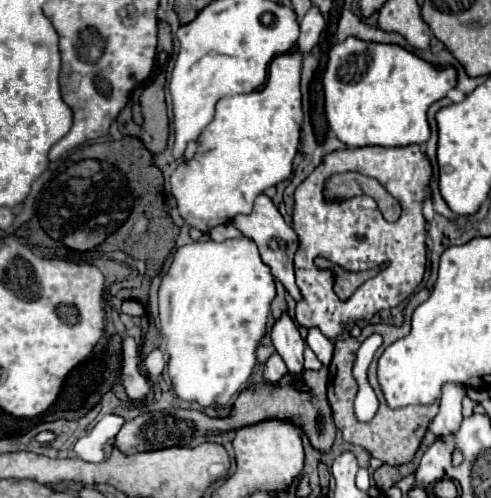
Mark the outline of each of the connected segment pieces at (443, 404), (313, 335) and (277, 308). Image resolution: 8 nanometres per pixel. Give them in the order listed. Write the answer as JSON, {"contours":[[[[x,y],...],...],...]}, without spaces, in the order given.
{"contours":[[[[445,384],[443,396],[441,396],[441,402],[439,402],[439,412],[429,426],[429,430],[435,436],[449,436],[449,434],[457,432],[457,428],[461,426],[461,420],[463,420],[463,414],[461,414],[463,396],[465,396],[463,386]]],[[[311,328],[311,330],[309,330],[307,346],[317,354],[317,358],[321,360],[323,366],[329,366],[331,356],[333,356],[333,344],[331,344],[331,340],[327,340],[317,328]]],[[[275,280],[275,282],[277,295],[275,296],[273,302],[271,303],[271,314],[273,318],[276,320],[280,317],[280,315],[283,312],[288,311],[288,307],[285,301],[286,291],[284,286],[278,280]]]]}

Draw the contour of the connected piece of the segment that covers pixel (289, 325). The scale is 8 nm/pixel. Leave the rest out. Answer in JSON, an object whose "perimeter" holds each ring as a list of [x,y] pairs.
{"perimeter":[[[283,314],[281,320],[275,322],[275,326],[271,330],[271,338],[273,338],[275,350],[279,352],[279,356],[283,358],[283,362],[289,368],[289,374],[293,376],[293,386],[301,392],[309,392],[309,386],[303,380],[295,378],[295,376],[301,376],[305,372],[305,368],[303,368],[305,342],[301,340],[297,326],[293,324],[293,320],[287,314]]]}

